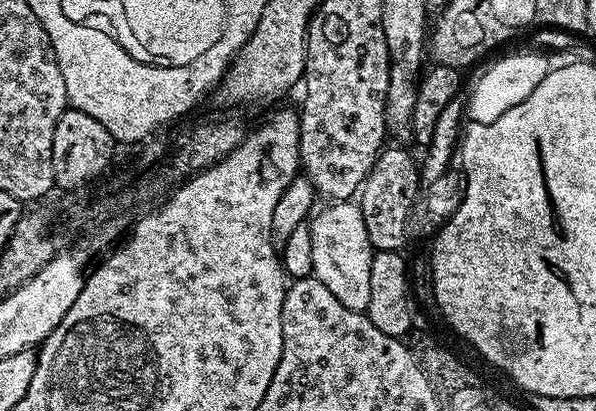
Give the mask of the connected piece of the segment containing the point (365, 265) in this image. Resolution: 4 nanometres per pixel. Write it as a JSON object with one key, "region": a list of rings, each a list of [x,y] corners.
{"region":[[[337,201],[325,206],[329,207],[323,208],[321,212],[318,210],[309,223],[313,275],[323,281],[323,285],[327,285],[334,297],[347,305],[347,309],[368,312],[374,250],[367,237],[367,225],[363,225],[363,213],[353,201]]]}

